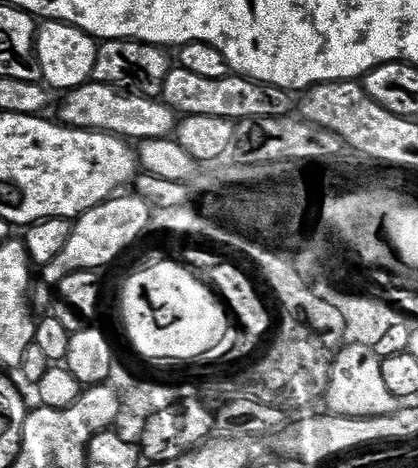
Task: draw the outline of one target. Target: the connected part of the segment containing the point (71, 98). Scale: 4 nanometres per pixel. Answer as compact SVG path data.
M93 81L65 92L64 99L66 104L59 109L57 118L67 127L107 131L109 135L119 135L127 141L171 138L180 122L179 116L161 98Z

